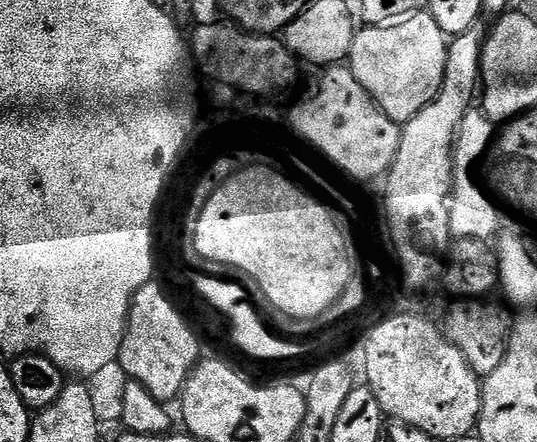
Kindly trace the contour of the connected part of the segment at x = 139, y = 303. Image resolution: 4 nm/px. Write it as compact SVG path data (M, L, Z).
M144 287L135 303L128 338L120 344L118 368L143 386L156 401L175 401L176 388L179 388L184 372L188 372L188 365L196 354L196 344L193 344L196 332L182 317L173 315L157 288Z

